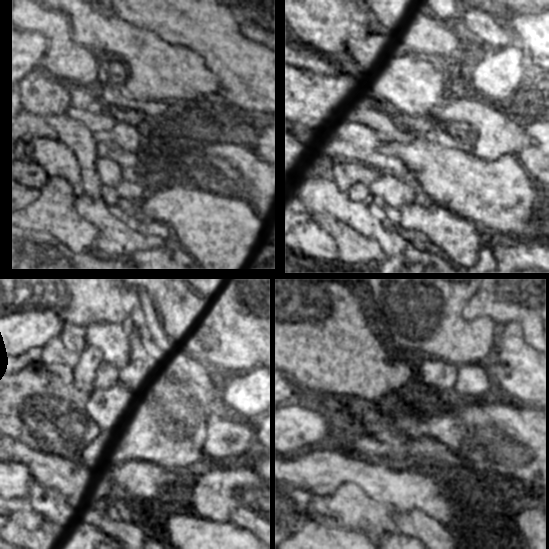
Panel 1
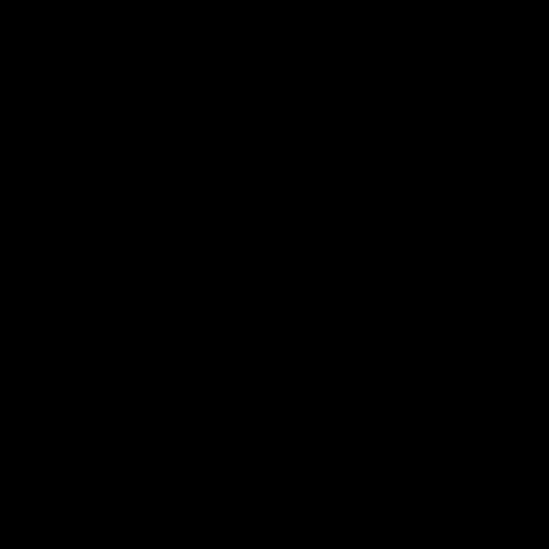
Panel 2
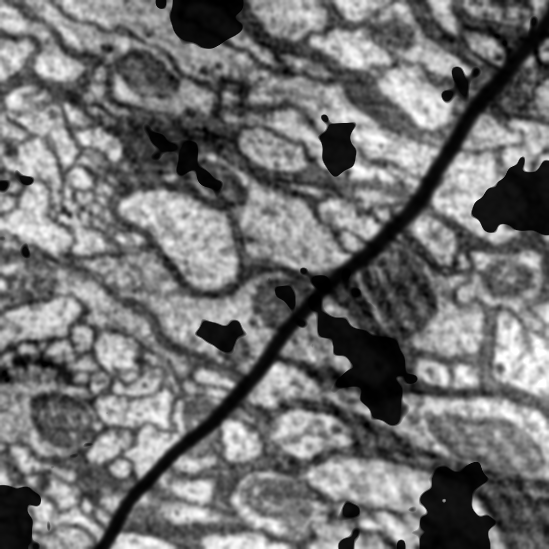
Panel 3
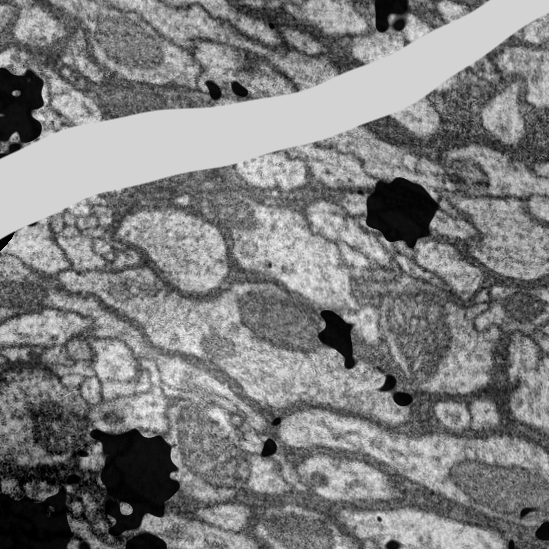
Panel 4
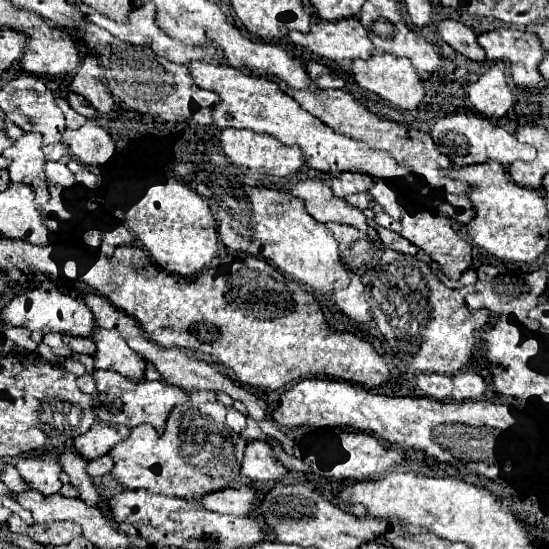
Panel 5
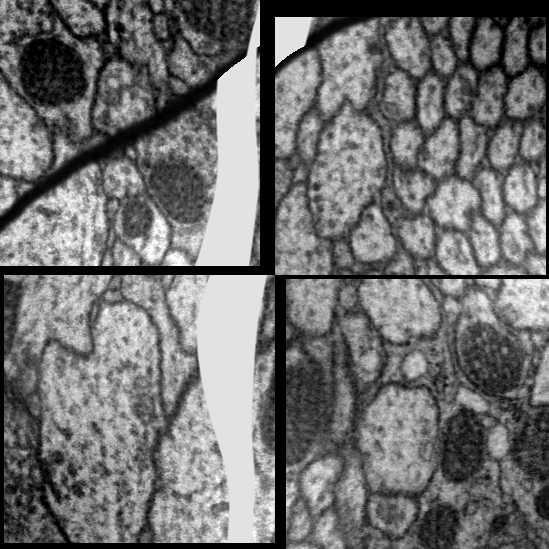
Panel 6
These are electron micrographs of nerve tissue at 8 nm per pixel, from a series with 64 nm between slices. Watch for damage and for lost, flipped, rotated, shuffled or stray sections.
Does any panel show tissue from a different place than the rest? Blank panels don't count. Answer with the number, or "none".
6

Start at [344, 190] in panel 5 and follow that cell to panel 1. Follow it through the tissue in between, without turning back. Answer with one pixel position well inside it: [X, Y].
[345, 173]

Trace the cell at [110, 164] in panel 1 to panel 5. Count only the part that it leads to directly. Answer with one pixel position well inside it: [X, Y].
[57, 172]

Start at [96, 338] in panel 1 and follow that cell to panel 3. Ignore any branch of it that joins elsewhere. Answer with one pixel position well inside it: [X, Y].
[120, 355]

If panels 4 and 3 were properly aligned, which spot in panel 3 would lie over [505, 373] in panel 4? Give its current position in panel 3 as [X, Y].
[484, 344]

